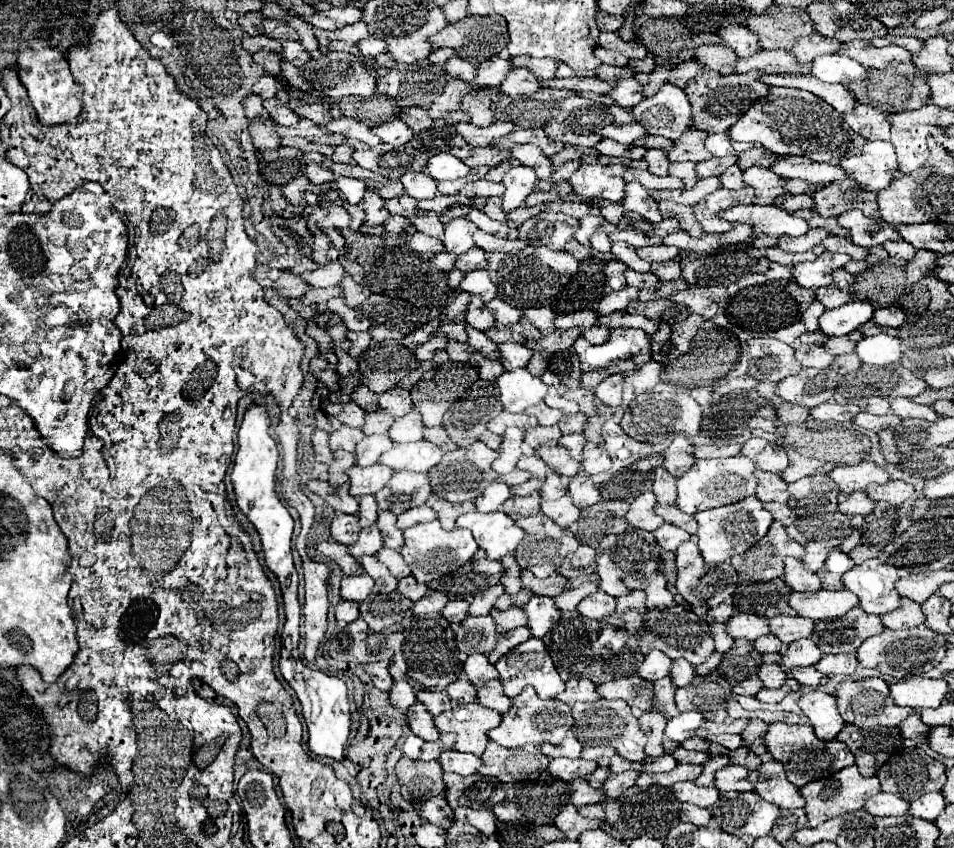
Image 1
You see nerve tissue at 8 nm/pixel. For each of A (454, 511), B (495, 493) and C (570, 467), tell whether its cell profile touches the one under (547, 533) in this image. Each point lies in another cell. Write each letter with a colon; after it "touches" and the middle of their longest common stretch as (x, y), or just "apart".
A: apart
B: apart
C: apart

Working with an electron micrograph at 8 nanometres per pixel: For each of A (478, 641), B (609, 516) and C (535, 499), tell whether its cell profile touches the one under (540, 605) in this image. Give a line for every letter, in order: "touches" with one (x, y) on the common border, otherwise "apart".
A: apart
B: apart
C: apart

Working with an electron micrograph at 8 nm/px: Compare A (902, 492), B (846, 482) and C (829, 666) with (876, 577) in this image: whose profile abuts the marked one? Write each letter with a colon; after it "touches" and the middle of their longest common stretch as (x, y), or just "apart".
A: apart
B: apart
C: apart

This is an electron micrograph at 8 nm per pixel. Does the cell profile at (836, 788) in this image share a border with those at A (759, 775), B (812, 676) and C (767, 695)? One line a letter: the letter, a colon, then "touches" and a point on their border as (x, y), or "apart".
A: touches (803, 797)
B: apart
C: apart

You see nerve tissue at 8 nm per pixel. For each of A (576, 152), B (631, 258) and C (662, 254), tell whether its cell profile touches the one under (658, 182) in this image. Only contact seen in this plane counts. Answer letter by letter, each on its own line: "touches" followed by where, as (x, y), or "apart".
A: apart
B: apart
C: apart

